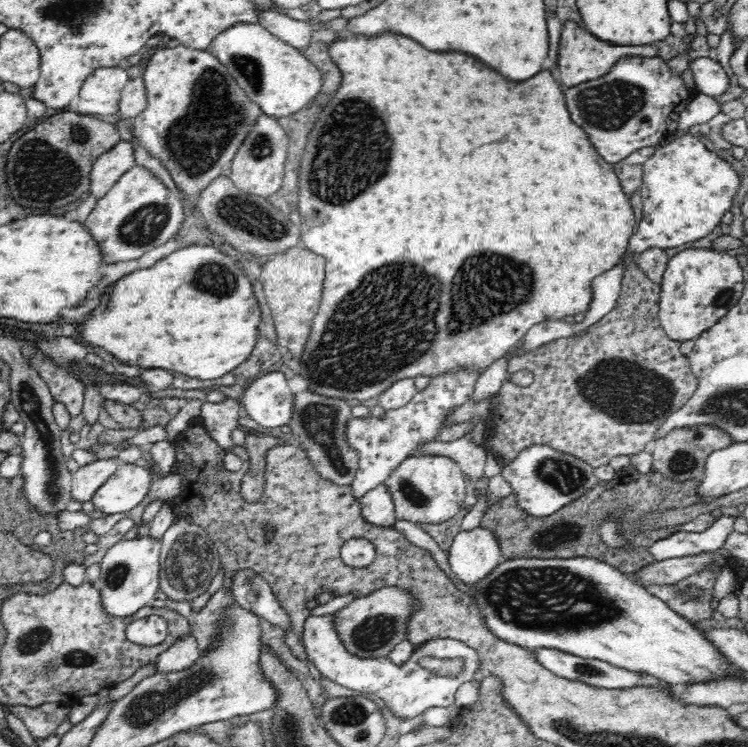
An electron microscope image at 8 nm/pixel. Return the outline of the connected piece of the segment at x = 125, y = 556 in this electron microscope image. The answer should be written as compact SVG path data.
M152 533L126 536L108 548L101 565L102 574L94 582L102 589L105 605L108 611L116 615L129 615L143 606L150 605L161 595L160 588L160 558L164 548L163 535Z

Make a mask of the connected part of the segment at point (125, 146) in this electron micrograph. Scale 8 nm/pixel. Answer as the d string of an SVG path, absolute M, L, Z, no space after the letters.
M134 138L120 139L110 150L102 154L94 164L90 196L76 209L77 222L83 224L96 200L103 198L122 179L122 176L138 166L137 143Z

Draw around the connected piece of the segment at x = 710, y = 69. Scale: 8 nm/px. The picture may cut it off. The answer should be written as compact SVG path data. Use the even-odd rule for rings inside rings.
M710 56L692 58L688 68L692 72L699 93L713 97L722 94L728 88L729 78L725 70Z

